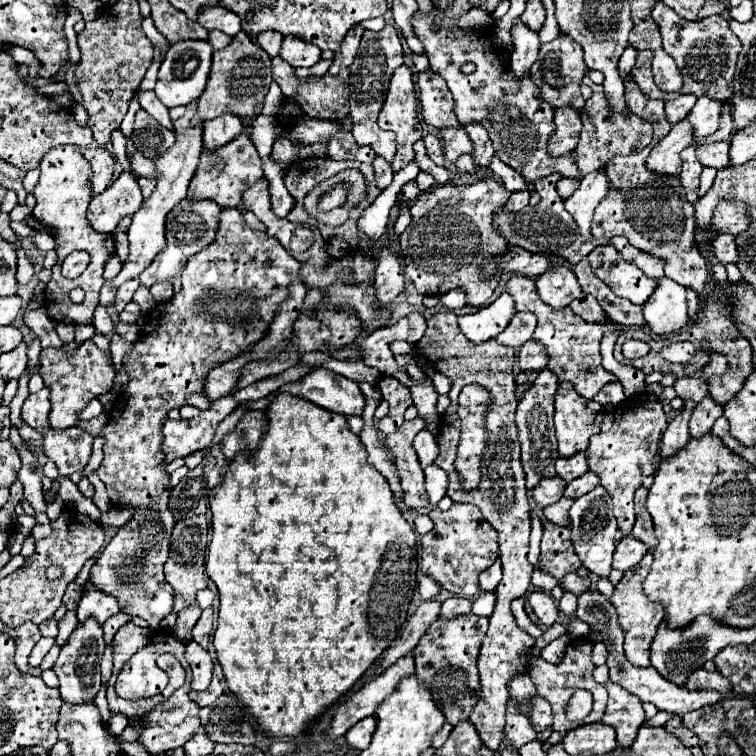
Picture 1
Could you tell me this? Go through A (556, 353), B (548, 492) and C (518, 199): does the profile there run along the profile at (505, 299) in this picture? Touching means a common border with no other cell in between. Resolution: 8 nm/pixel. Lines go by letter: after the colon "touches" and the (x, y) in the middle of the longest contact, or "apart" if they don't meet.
A: touches (513, 299)
B: apart
C: apart

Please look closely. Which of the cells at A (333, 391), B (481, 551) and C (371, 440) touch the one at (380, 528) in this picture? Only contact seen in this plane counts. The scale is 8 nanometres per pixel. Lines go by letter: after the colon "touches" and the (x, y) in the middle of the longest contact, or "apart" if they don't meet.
A: touches (305, 400)
B: touches (418, 554)
C: touches (366, 454)

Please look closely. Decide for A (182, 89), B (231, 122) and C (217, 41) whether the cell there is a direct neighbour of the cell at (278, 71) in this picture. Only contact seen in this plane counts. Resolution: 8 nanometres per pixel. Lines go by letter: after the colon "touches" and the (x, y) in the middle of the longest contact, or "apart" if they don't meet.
A: apart
B: apart
C: apart

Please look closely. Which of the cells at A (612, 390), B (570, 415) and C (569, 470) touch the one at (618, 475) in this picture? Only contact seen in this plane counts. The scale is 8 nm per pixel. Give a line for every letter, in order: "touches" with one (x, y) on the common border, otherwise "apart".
A: touches (619, 403)
B: touches (589, 440)
C: touches (586, 460)

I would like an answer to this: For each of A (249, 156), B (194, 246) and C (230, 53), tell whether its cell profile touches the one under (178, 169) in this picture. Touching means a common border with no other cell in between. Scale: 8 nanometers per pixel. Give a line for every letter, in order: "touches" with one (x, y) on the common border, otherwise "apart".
A: touches (194, 171)
B: touches (165, 236)
C: touches (195, 113)

